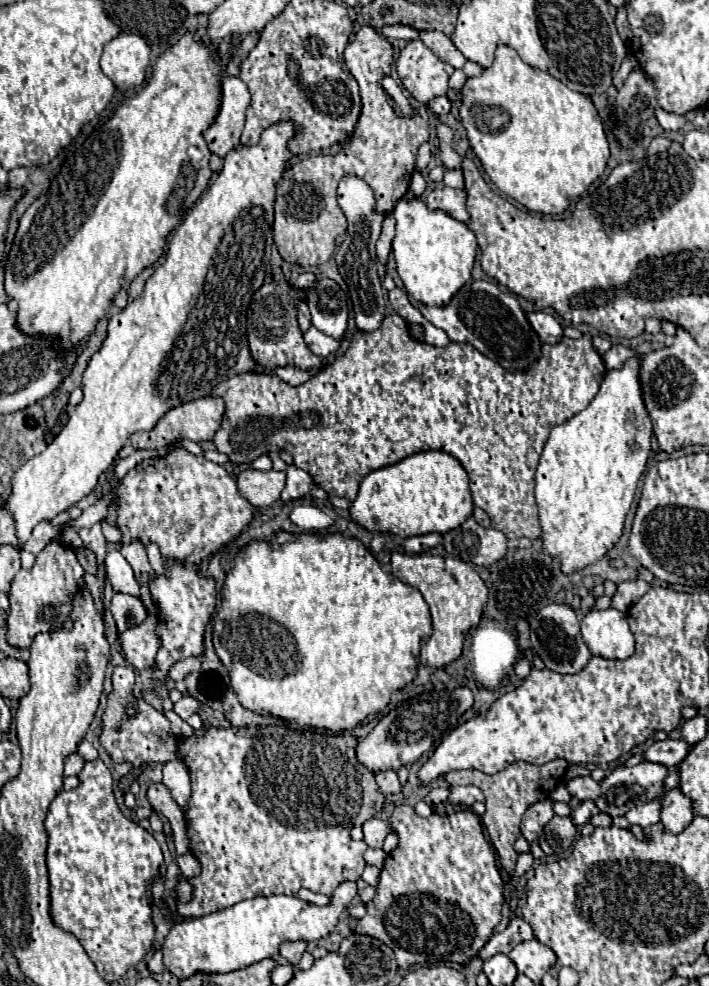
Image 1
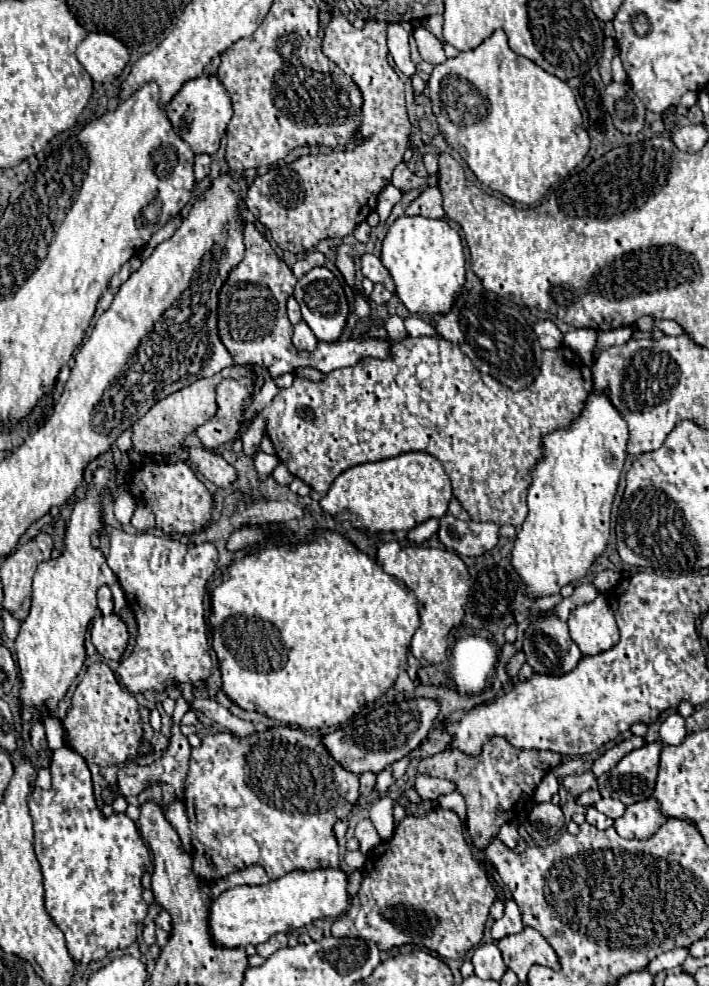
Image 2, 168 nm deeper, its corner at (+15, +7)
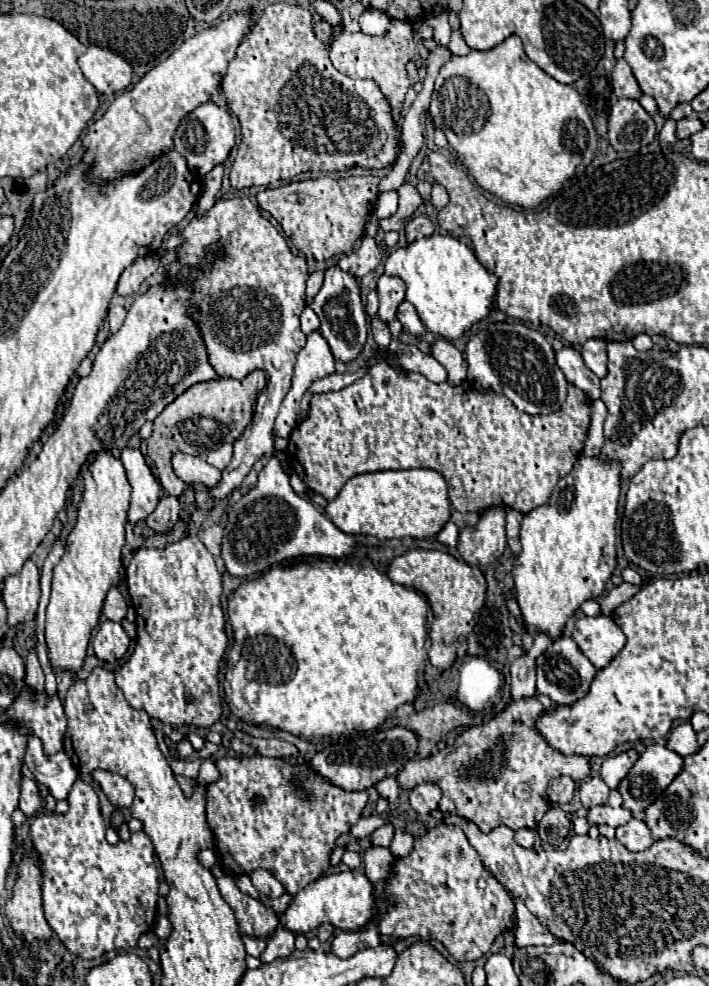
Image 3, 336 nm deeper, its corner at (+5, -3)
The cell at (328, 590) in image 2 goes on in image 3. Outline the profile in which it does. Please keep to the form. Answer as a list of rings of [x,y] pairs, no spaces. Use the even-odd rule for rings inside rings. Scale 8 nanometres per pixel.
[[[343,557],[343,559],[319,559],[317,563],[297,563],[297,565],[273,565],[267,573],[263,573],[255,581],[245,581],[241,587],[229,597],[229,621],[233,627],[233,647],[227,657],[229,669],[239,661],[251,661],[255,663],[257,677],[249,681],[243,689],[243,695],[247,703],[251,705],[251,723],[255,725],[267,725],[273,729],[289,731],[301,739],[315,741],[321,737],[333,737],[333,735],[349,735],[351,731],[371,731],[377,729],[379,725],[385,723],[385,719],[403,703],[413,703],[417,693],[419,693],[419,675],[425,671],[425,659],[427,659],[427,635],[429,635],[429,625],[427,625],[427,613],[429,605],[427,599],[421,597],[417,591],[411,591],[403,585],[393,583],[387,575],[379,573],[369,559],[357,559],[357,557]]]

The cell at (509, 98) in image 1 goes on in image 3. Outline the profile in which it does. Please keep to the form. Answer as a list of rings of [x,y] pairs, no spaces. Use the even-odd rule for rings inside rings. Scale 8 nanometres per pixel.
[[[517,35],[507,37],[487,51],[471,49],[463,57],[453,55],[439,69],[435,79],[429,115],[435,129],[445,133],[457,159],[485,191],[525,209],[539,207],[549,195],[559,191],[569,177],[577,171],[585,171],[597,151],[597,133],[581,95],[573,85],[563,85],[537,67],[525,55]]]

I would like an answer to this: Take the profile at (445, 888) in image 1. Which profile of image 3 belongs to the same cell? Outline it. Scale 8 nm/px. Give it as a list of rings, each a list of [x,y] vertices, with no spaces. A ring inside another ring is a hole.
[[[445,823],[415,839],[413,851],[395,861],[385,893],[393,899],[393,907],[381,917],[379,925],[353,933],[337,933],[331,943],[333,955],[347,959],[361,949],[377,947],[381,933],[393,941],[407,937],[435,939],[441,941],[457,961],[477,961],[491,949],[495,937],[511,927],[515,917],[515,903],[507,889],[483,871],[479,855],[467,843],[463,831]]]

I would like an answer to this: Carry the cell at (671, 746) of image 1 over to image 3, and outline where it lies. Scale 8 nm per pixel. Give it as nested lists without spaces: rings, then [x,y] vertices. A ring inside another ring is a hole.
[[[629,749],[625,753],[619,753],[619,755],[605,759],[603,767],[601,767],[601,779],[607,783],[609,789],[617,789],[621,779],[629,773],[629,769],[633,767],[633,763],[637,759],[639,759],[639,753],[635,749]]]

